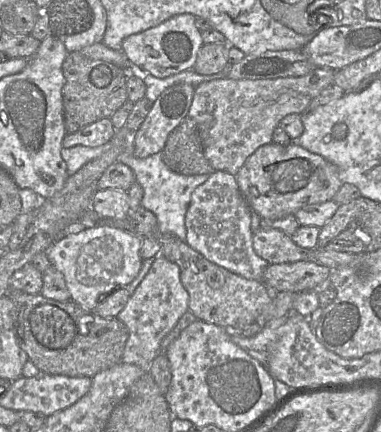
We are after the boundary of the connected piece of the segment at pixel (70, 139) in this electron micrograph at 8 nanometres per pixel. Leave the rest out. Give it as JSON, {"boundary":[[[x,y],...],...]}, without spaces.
{"boundary":[[[104,118],[94,122],[80,130],[65,135],[62,145],[64,148],[75,146],[98,147],[109,142],[115,135],[110,118]]]}

